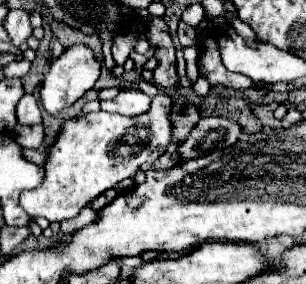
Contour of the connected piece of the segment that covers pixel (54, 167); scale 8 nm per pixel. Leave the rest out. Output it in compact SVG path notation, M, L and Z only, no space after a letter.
M157 94L149 112L127 118L111 112L81 114L63 122L55 144L49 148L43 170L43 182L21 194L19 204L31 220L43 216L49 222L61 222L79 214L93 198L115 188L123 178L133 178L143 164L153 164L171 142L171 98Z

